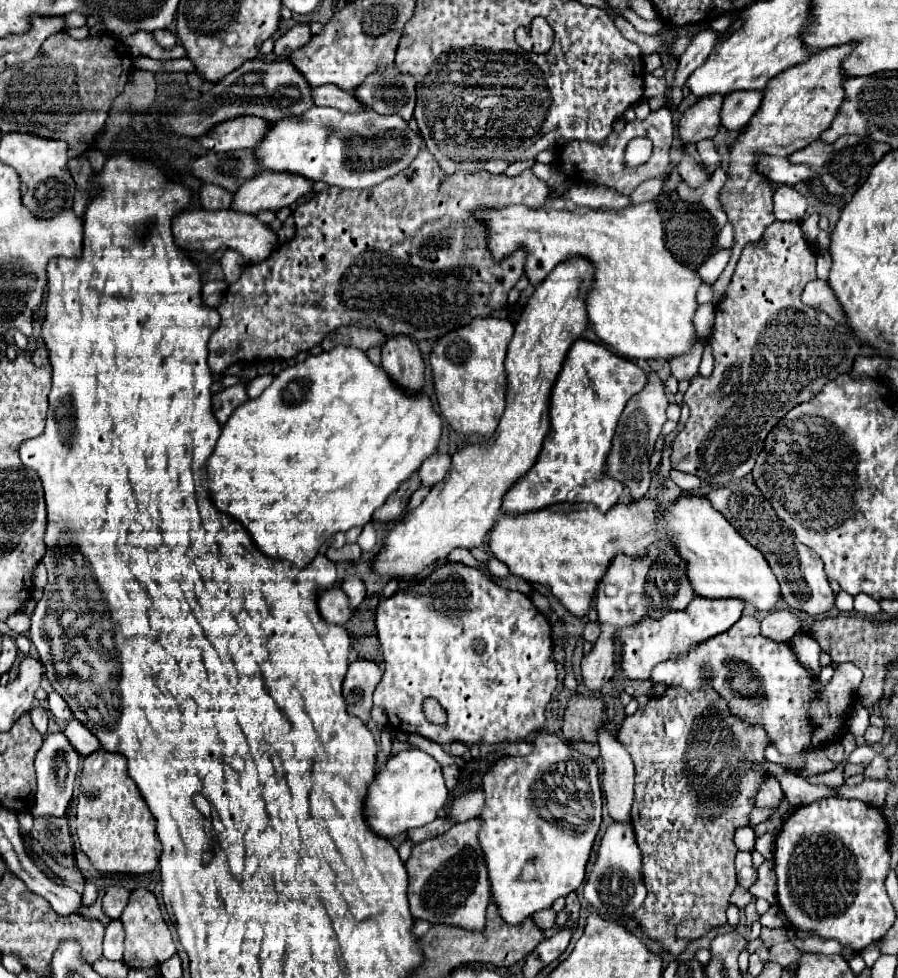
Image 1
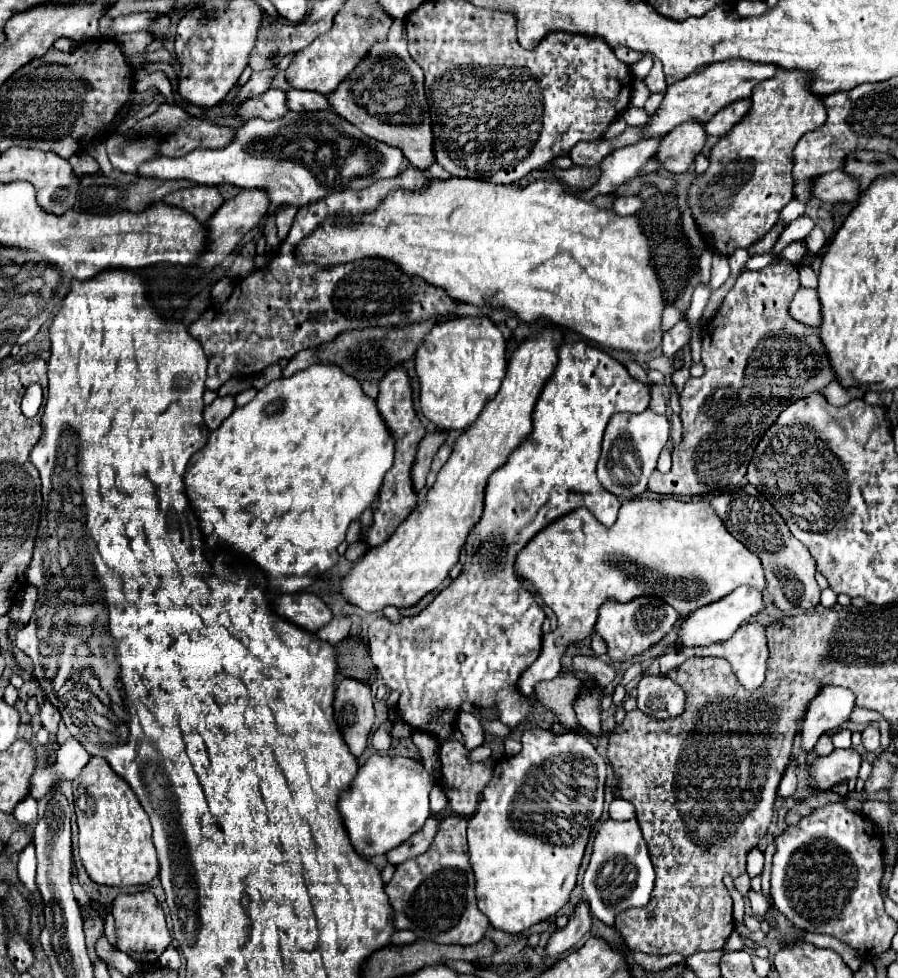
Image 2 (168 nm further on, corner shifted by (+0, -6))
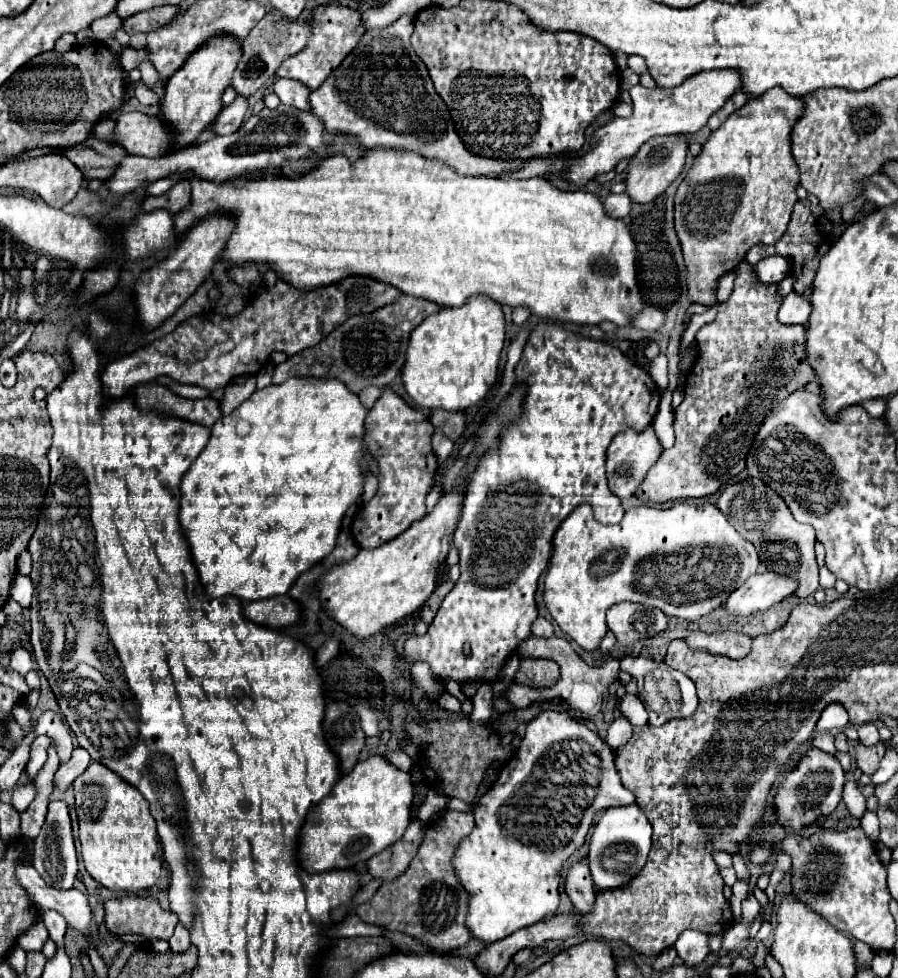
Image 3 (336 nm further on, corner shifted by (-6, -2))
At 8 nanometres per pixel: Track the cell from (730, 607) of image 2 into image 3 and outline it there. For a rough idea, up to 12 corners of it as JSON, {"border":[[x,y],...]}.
{"border":[[758,573],[724,603],[730,615],[754,615],[796,591],[794,577]]}

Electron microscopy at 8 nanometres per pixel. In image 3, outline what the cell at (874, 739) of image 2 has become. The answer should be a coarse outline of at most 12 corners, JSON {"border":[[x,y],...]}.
{"border":[[874,723],[858,727],[862,745],[880,743],[880,733]]}

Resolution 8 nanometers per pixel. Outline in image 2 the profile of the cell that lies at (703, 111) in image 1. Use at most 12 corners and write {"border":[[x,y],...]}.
{"border":[[682,123],[662,137],[654,159],[684,173],[702,151],[704,127]]}

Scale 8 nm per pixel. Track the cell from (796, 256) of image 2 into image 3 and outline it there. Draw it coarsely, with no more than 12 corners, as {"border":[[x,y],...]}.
{"border":[[778,257],[762,259],[754,269],[762,283],[788,277],[792,265]]}

